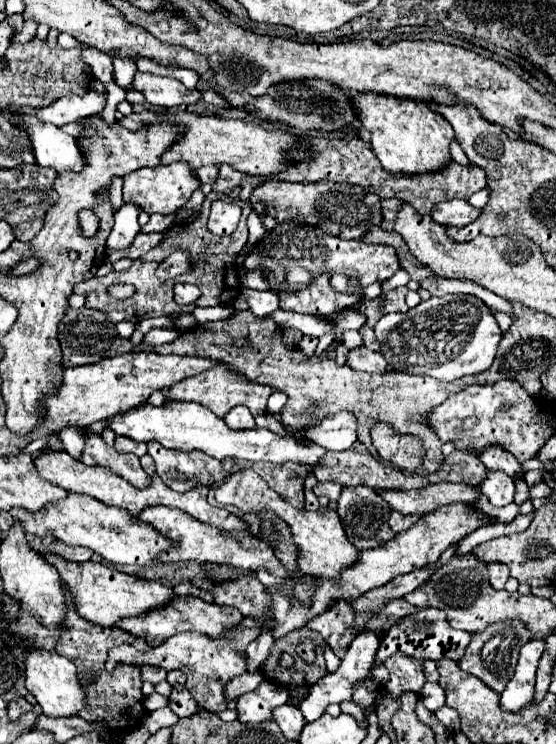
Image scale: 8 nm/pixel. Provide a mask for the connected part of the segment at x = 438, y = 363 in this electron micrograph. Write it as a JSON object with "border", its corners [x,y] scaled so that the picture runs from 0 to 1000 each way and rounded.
{"border":[[[817,397],[773,399],[734,421],[698,421],[676,434],[673,448],[705,499],[770,504],[788,512],[817,512],[835,504],[874,499],[903,456],[881,415],[845,397],[820,405]]]}

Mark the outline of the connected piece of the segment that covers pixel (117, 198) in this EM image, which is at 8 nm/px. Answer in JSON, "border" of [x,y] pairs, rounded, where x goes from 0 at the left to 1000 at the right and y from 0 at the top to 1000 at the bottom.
{"border":[[[207,238],[201,243],[201,249],[196,254],[198,259],[198,272],[201,274],[201,284],[207,285],[219,276],[219,250],[221,250],[221,239]]]}

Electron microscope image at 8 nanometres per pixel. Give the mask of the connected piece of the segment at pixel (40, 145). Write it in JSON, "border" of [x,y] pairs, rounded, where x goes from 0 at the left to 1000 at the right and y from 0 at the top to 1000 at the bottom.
{"border":[[[65,157],[29,160],[50,184],[58,184],[58,200],[65,208],[65,219],[72,224],[94,224],[101,230],[144,227],[147,206],[137,184],[115,179],[101,168],[79,168],[65,163]]]}

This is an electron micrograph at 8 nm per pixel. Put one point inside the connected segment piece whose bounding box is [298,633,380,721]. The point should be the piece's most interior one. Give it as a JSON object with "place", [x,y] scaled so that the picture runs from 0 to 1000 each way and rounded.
{"place":[640,894]}

